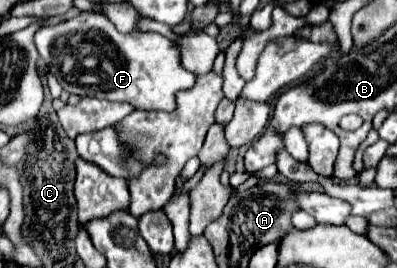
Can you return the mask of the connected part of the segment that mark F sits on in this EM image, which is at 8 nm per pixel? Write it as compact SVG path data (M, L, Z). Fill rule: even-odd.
M75 16L55 26L45 26L35 34L35 46L43 62L47 62L49 70L57 76L63 90L77 96L95 96L101 100L115 100L135 104L135 110L175 110L175 96L181 90L193 88L197 74L183 68L181 50L177 44L155 32L131 32L121 34L105 16Z

